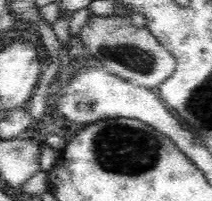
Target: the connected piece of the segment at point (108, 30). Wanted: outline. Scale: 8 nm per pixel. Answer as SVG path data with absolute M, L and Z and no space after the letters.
M90 16L79 33L88 55L94 55L110 73L133 85L156 90L176 69L176 58L146 26L136 27L130 17Z

